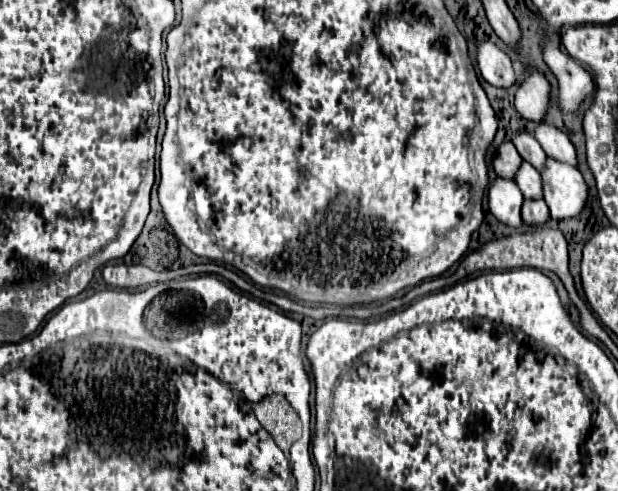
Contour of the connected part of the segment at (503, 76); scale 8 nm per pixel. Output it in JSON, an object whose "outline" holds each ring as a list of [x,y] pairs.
{"outline":[[[492,42],[478,44],[478,68],[482,78],[496,88],[510,88],[516,84],[516,72],[510,58]]]}

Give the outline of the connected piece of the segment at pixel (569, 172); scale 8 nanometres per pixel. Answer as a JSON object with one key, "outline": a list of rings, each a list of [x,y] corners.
{"outline":[[[548,158],[542,172],[544,200],[554,220],[568,220],[578,216],[588,200],[588,184],[578,168]]]}

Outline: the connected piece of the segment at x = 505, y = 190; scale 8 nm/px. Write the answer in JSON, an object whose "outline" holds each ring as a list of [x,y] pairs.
{"outline":[[[496,178],[492,182],[488,190],[488,208],[498,218],[498,222],[510,228],[520,228],[524,224],[520,216],[522,202],[524,202],[524,196],[516,186],[516,182],[504,180],[504,178]]]}

